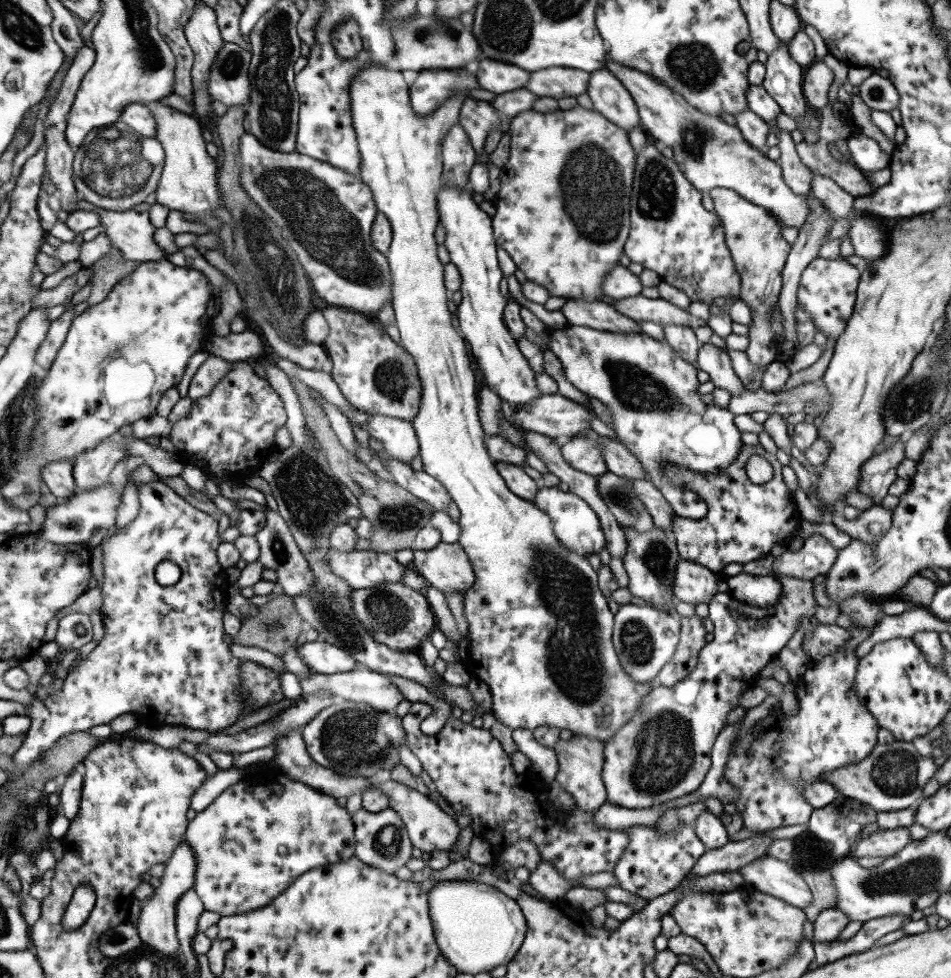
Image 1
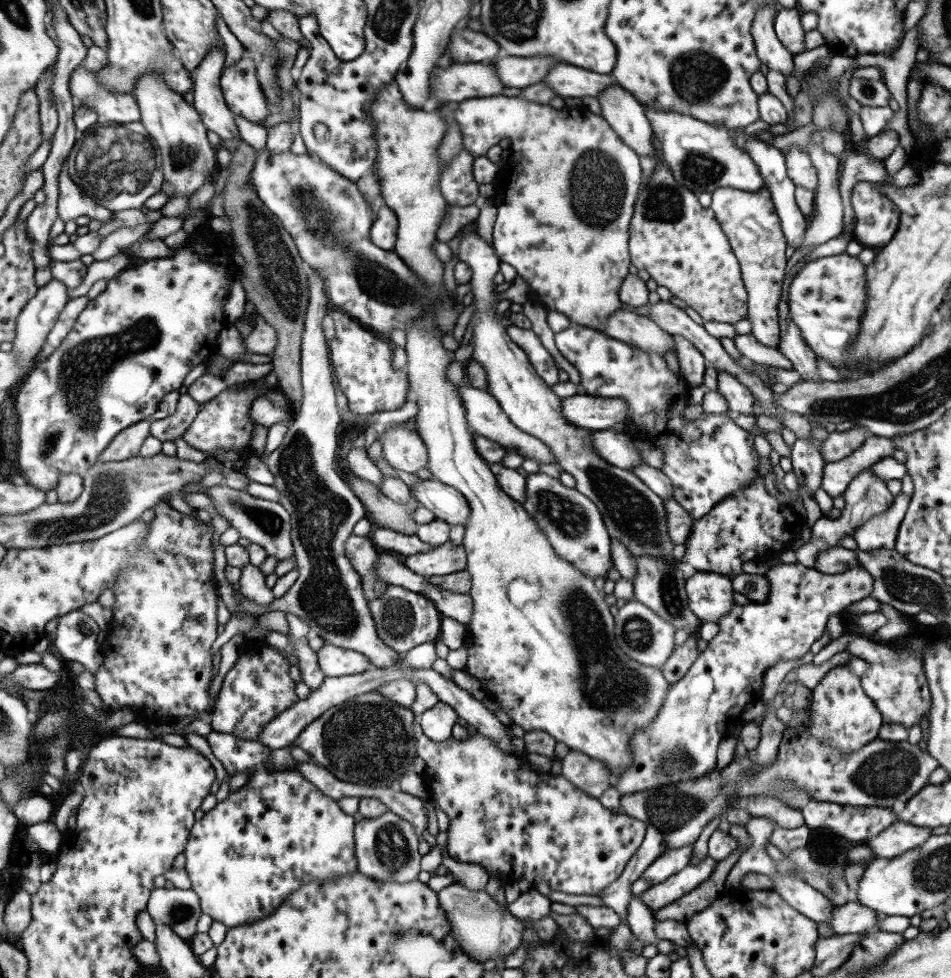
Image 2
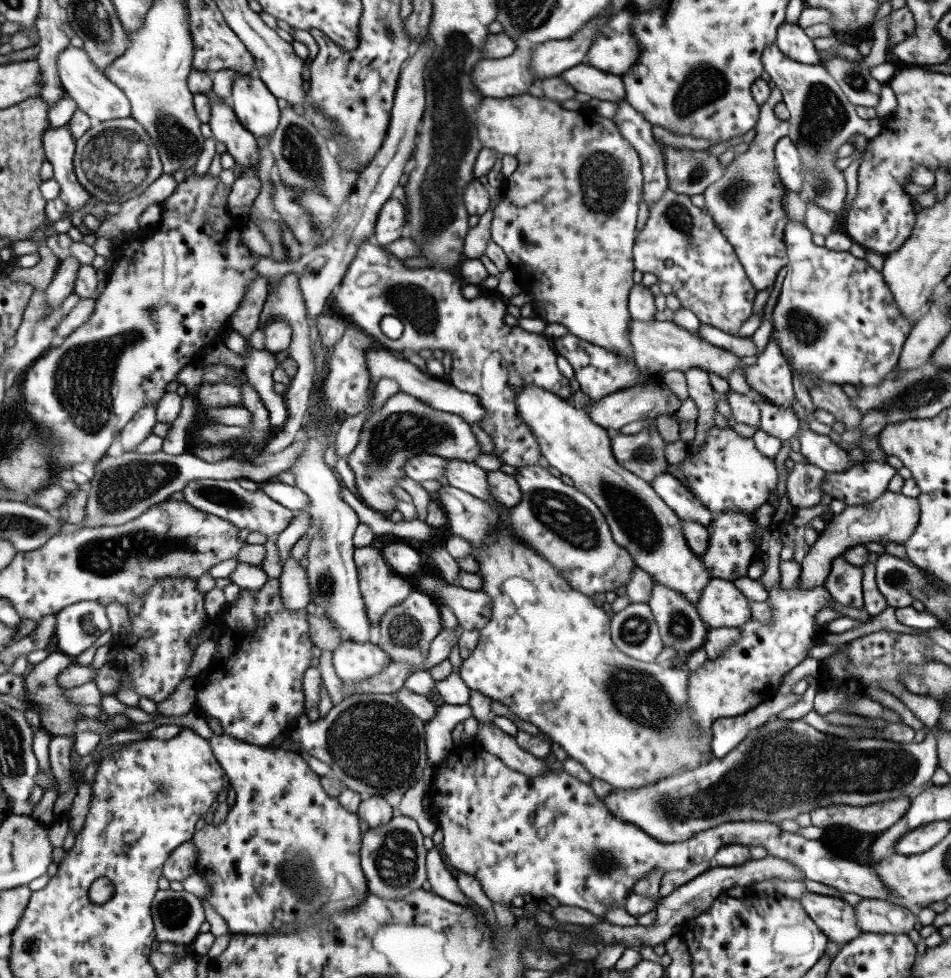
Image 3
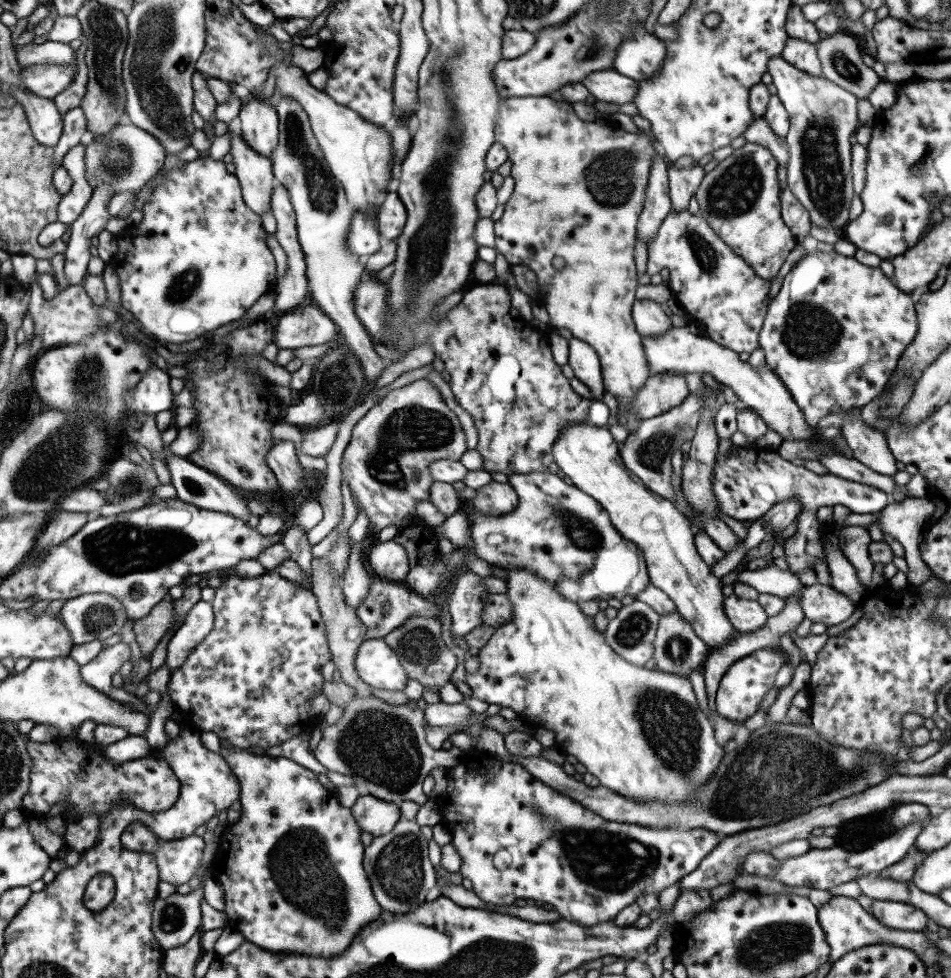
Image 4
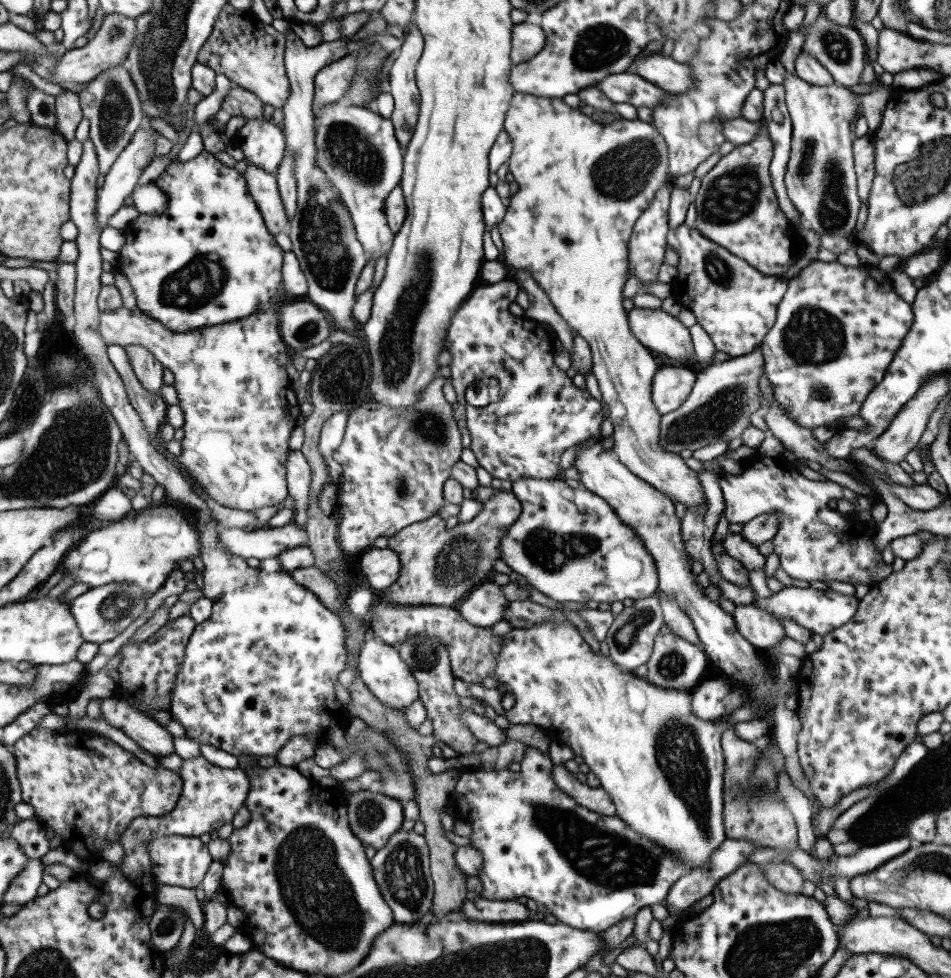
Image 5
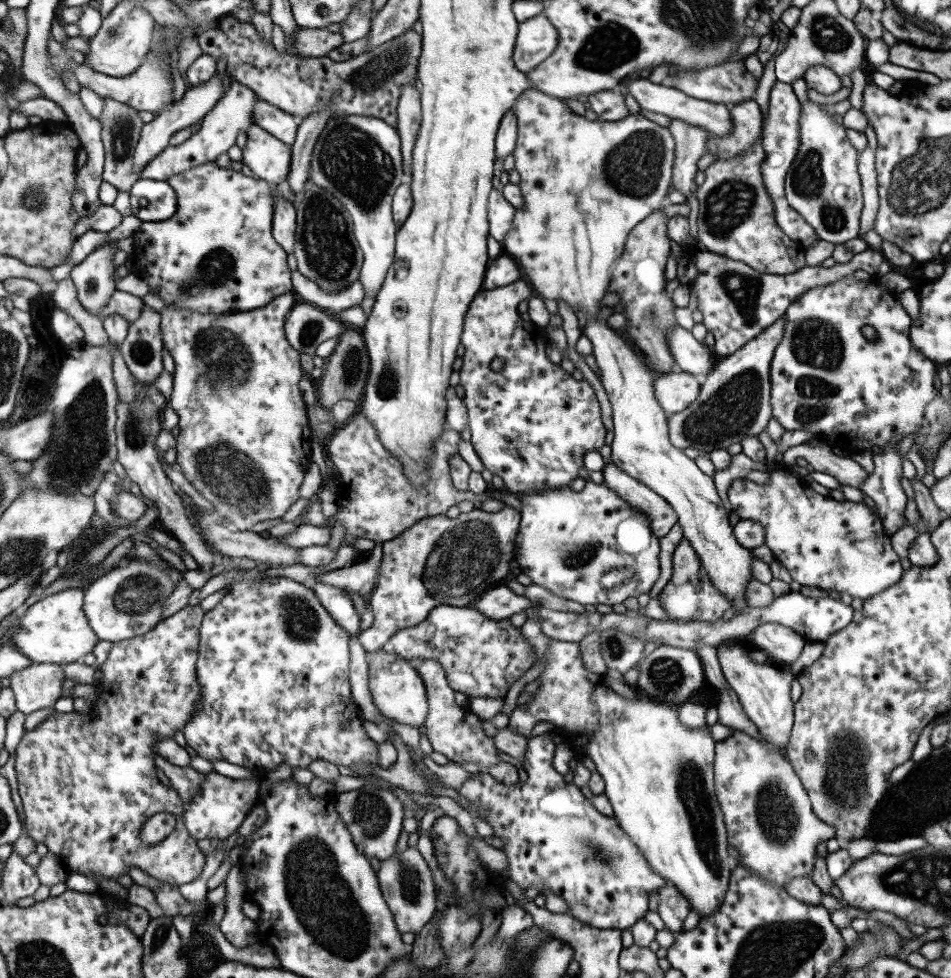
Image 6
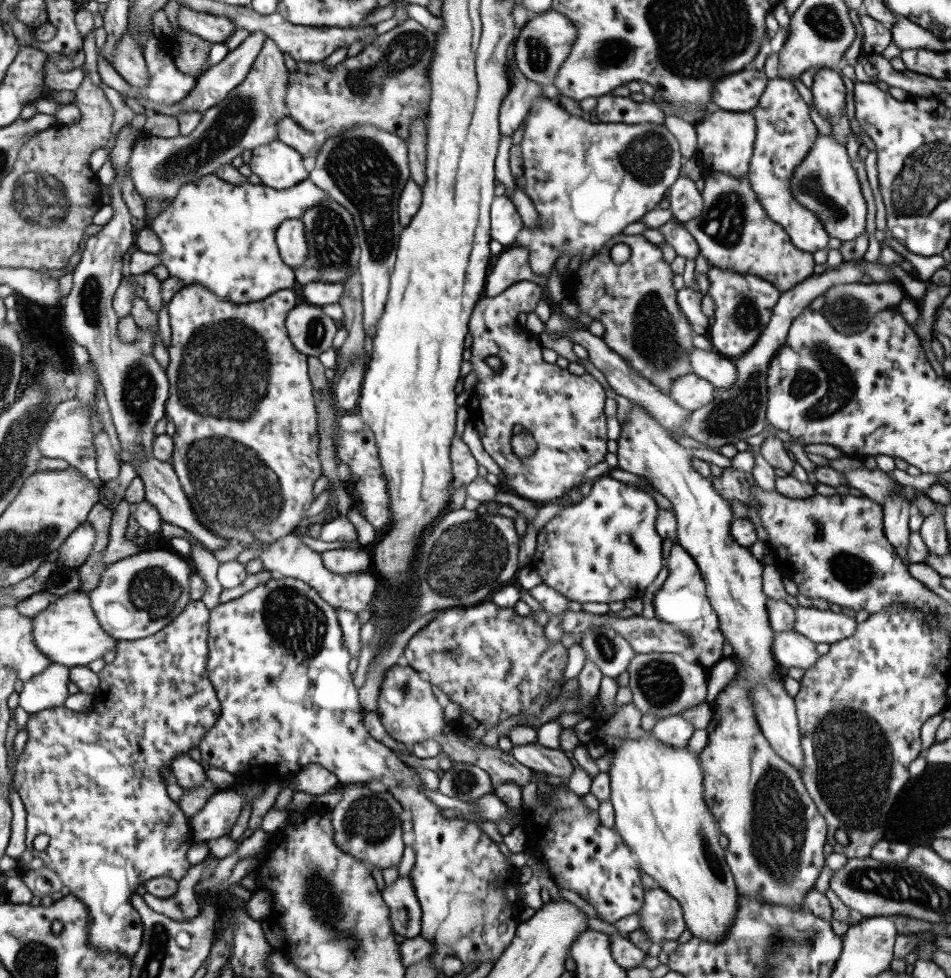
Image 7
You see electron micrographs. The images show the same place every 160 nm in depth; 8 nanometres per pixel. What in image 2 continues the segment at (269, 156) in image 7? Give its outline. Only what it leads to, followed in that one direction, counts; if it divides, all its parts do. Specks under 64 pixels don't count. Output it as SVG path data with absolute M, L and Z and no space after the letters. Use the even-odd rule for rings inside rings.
M241 57L222 69L219 84L227 108L232 114L259 125L260 120L264 120L270 112L255 76L254 66L251 59Z

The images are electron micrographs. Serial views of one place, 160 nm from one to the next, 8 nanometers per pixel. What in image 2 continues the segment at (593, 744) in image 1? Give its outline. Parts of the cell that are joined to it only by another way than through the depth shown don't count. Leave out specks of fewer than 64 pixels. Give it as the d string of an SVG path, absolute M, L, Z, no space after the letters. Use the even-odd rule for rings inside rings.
M569 749L560 762L560 775L590 797L597 798L611 784L608 768L582 752Z

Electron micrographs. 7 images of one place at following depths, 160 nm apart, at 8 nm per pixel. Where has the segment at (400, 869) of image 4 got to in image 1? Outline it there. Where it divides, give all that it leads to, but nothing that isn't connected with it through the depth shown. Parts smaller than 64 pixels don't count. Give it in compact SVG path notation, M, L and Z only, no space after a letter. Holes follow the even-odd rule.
M387 807L379 812L367 812L361 808L350 814L350 817L353 825L354 856L363 864L393 875L411 859L412 844L395 810Z

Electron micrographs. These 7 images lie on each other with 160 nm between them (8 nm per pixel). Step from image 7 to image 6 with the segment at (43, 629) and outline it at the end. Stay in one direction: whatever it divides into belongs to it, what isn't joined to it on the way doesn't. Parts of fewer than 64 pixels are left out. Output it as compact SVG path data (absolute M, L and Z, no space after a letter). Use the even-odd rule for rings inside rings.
M86 587L73 588L52 594L27 609L21 608L18 617L10 626L11 630L15 630L15 634L6 642L15 645L37 664L53 663L65 666L82 662L101 641L89 624L84 609L85 595Z

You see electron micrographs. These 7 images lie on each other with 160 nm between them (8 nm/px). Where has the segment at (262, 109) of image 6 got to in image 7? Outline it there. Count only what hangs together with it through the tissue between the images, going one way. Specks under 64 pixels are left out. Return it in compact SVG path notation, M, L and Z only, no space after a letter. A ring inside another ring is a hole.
M285 116L276 124L276 138L289 145L301 154L302 158L313 158L320 145L317 144L312 133L301 128L291 117Z

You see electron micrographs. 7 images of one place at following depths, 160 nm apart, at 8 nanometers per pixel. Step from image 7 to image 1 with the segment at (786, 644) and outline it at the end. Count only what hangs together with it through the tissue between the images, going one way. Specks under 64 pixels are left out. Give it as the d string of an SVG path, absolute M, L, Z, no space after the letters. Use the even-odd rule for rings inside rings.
M680 559L676 564L672 593L687 604L709 603L717 592L717 574L704 566Z

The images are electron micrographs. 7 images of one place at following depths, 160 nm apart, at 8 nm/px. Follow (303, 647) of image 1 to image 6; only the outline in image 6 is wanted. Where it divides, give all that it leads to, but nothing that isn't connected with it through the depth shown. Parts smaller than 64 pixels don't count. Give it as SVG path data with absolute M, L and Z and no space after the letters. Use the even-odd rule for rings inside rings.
M384 648L366 654L366 663L368 691L376 709L387 721L409 724L413 728L422 726L427 716L428 704L423 681L415 668L407 660Z

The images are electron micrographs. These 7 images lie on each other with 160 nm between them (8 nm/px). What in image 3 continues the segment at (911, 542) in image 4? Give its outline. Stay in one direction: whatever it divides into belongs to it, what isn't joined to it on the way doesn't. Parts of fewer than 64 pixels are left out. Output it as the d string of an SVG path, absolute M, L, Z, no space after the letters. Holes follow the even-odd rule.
M889 490L883 491L873 499L873 502L867 502L862 506L845 506L840 514L832 515L831 520L819 526L815 545L810 547L801 560L800 575L796 584L807 590L822 586L830 571L831 559L841 555L849 547L862 545L865 542L880 542L880 540L901 545L917 527L919 510L916 498L909 498L900 492L894 493Z

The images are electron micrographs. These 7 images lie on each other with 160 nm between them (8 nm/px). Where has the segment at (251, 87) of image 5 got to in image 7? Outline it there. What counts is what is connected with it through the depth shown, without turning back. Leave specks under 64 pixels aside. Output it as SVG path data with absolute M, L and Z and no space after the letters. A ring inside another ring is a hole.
M405 19L400 25L397 25L385 32L380 36L376 37L375 40L369 44L356 55L351 57L345 57L340 63L337 63L333 68L327 70L320 62L297 62L297 73L288 72L288 85L285 91L285 104L287 107L286 114L291 117L301 128L312 134L321 134L325 138L335 136L340 132L351 128L356 124L372 124L375 128L380 128L385 132L393 133L395 136L399 136L402 139L407 139L409 134L408 128L410 127L411 119L415 120L418 118L425 124L426 111L427 111L427 100L429 99L429 80L428 80L428 67L430 66L430 60L433 55L433 46L435 45L435 35L426 30L421 24L417 23L413 19Z

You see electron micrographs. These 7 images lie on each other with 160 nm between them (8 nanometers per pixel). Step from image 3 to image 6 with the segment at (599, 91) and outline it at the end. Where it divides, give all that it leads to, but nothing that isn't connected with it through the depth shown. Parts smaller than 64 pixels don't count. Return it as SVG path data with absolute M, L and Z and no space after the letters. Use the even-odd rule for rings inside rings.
M633 80L627 86L627 92L633 96L641 109L648 110L652 113L664 114L677 120L682 120L691 126L696 126L706 130L711 135L720 137L729 137L732 134L732 124L728 113L728 108L724 103L710 103L704 100L697 100L687 96L684 92L677 90L671 86L663 84L651 84L647 80Z

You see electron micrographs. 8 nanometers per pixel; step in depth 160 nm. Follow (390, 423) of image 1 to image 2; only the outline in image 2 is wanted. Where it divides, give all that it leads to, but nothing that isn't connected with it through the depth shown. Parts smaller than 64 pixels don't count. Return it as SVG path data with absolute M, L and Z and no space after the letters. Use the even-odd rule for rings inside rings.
M389 426L377 440L381 443L381 454L385 462L394 470L415 474L426 468L427 452L416 432L407 431L405 427Z

